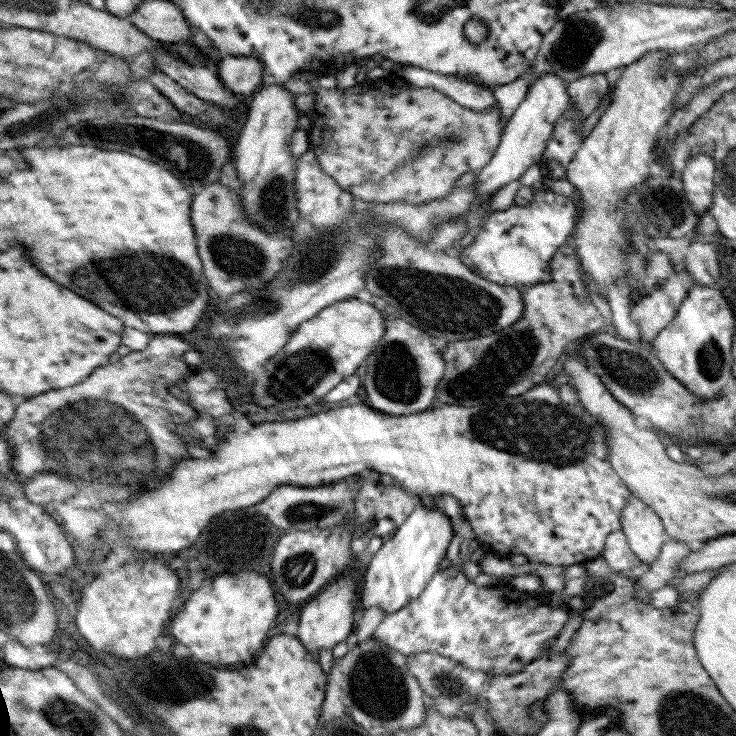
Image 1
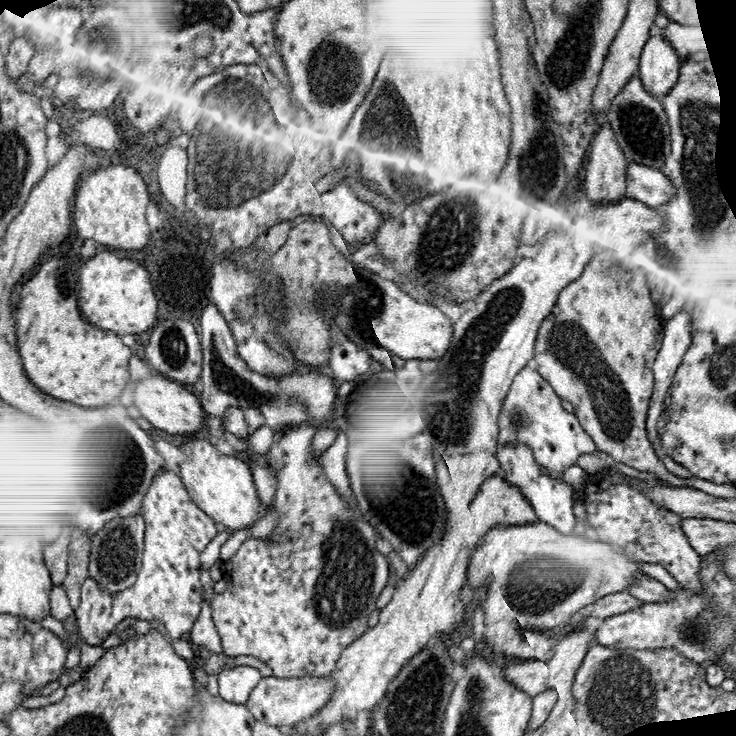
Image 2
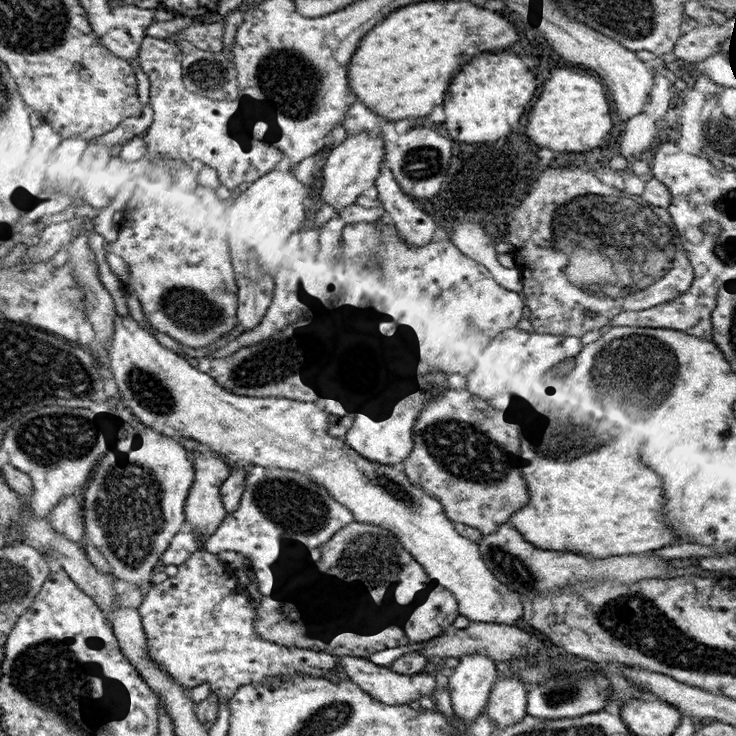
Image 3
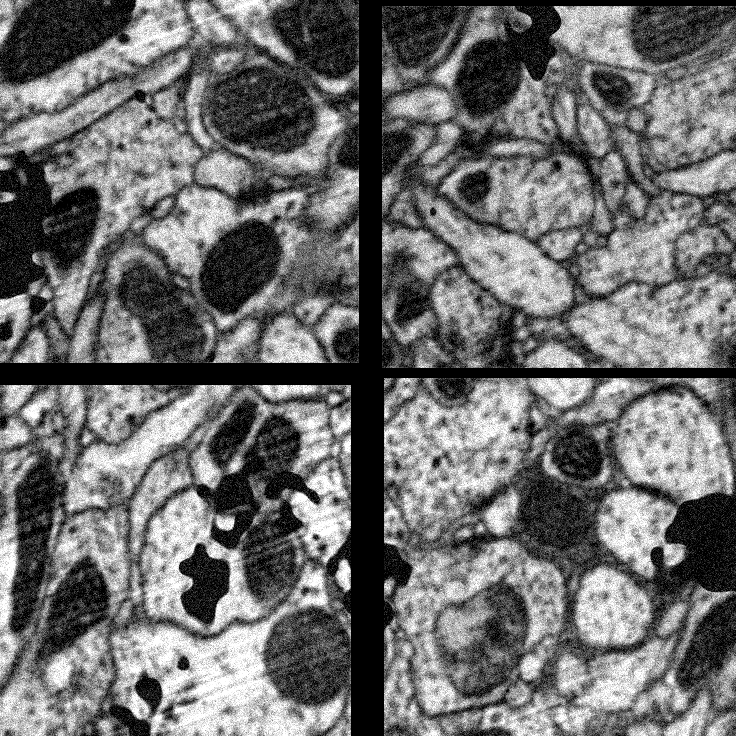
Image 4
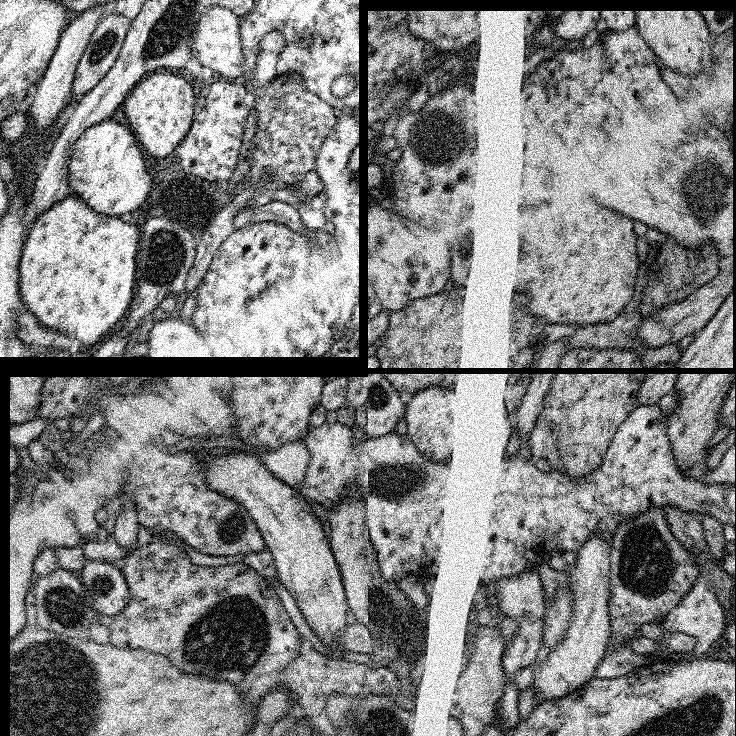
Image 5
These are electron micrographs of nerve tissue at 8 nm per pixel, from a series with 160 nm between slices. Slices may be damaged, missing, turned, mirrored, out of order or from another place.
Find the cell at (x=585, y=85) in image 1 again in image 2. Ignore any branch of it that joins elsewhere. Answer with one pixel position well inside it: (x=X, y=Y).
(x=704, y=534)

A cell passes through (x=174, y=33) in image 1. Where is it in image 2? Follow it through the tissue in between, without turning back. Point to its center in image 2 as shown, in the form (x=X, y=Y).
(x=659, y=65)

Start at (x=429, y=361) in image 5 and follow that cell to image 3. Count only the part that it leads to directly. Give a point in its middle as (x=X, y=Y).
(x=464, y=455)

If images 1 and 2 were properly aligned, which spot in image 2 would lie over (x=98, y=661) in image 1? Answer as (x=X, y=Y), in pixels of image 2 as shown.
(x=60, y=187)

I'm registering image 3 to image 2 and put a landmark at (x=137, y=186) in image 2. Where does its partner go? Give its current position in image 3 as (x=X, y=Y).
(x=597, y=139)

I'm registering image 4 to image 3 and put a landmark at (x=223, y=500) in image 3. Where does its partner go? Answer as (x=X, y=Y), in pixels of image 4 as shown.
(x=248, y=196)

